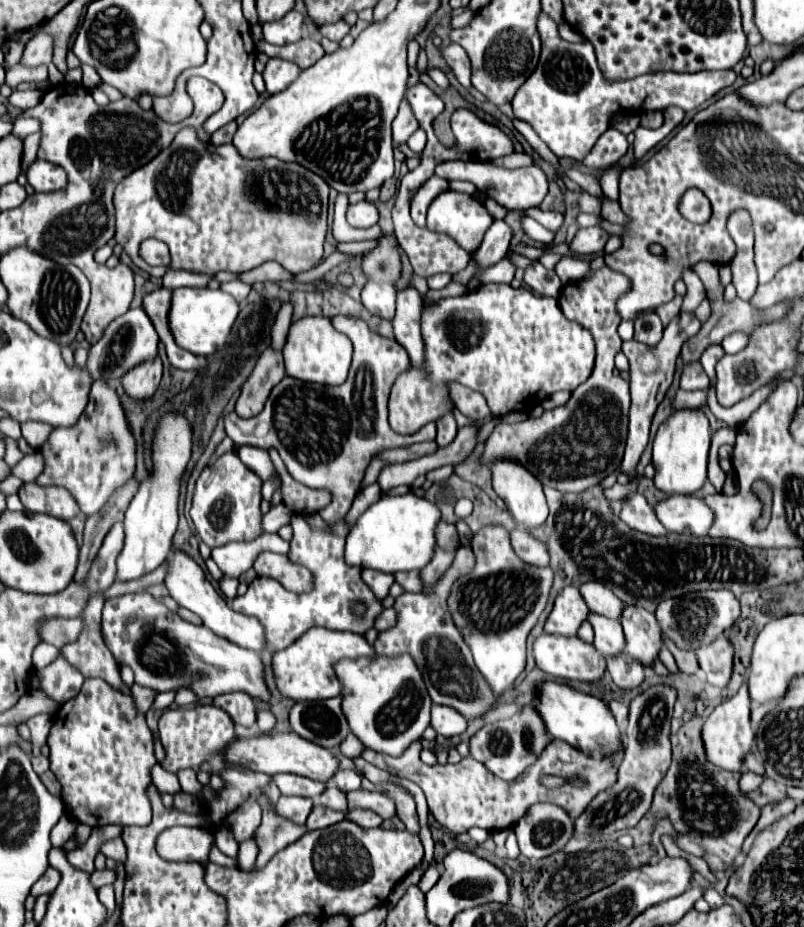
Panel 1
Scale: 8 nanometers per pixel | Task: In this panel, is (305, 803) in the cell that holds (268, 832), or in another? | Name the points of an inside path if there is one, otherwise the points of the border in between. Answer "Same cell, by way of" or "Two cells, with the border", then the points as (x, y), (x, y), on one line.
Two cells, with the border (275, 806), (277, 813), (281, 814), (281, 817), (289, 818), (289, 821), (294, 821), (297, 825), (305, 825)

